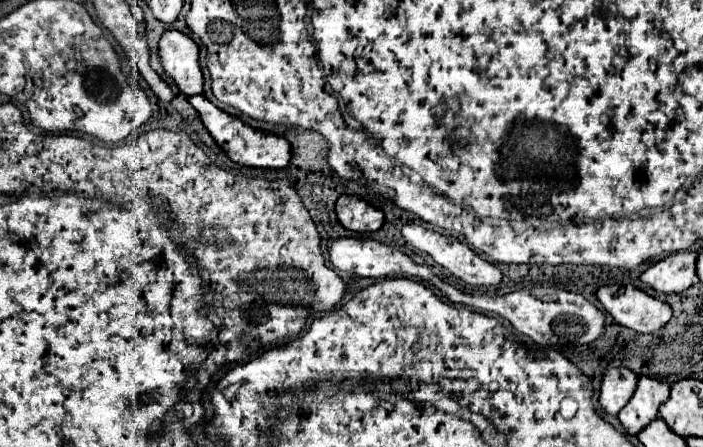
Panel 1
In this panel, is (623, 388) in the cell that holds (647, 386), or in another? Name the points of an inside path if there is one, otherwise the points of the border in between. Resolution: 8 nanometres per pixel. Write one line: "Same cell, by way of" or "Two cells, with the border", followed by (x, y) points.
Two cells, with the border (617, 416), (624, 408), (624, 405), (632, 398), (638, 384), (638, 376)

